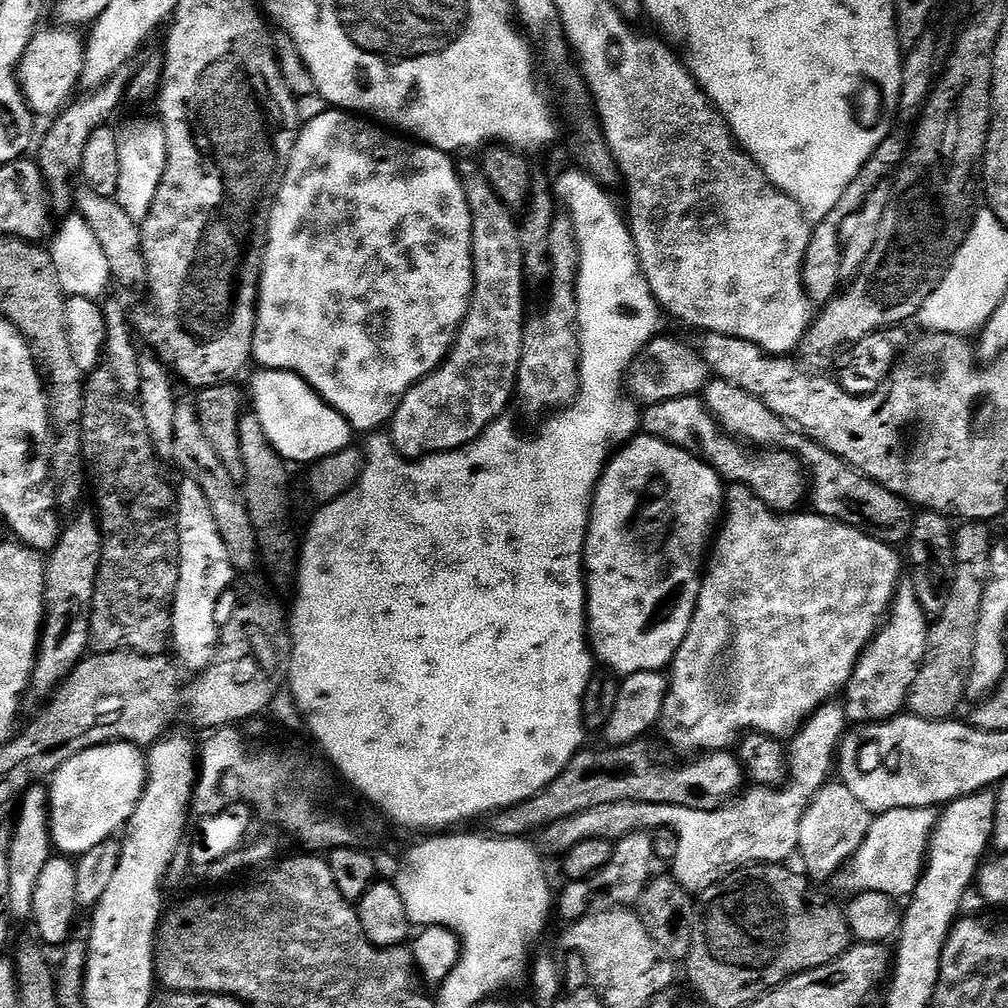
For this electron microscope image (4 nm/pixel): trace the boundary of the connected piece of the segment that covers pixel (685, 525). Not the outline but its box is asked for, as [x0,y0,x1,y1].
[584,434,726,677]

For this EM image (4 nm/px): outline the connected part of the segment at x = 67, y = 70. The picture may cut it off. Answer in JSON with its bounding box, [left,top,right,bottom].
[20,26,85,118]

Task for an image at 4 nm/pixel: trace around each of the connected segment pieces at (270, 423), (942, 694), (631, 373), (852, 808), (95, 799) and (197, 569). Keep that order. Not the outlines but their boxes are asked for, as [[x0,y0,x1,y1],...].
[[250,370,354,466],[906,522,994,720],[626,335,710,405],[798,782,873,877],[47,744,148,858],[171,479,238,674]]

